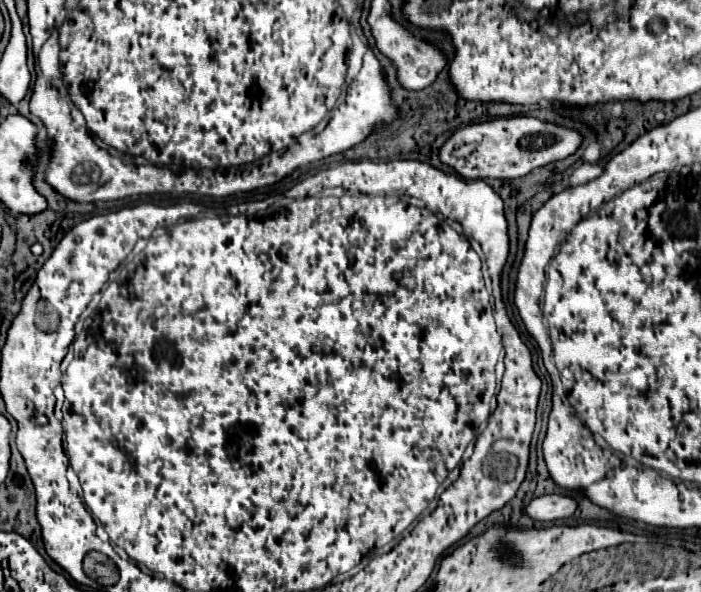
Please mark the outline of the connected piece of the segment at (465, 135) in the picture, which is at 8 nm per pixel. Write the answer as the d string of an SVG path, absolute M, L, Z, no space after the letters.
M529 116L495 118L457 130L439 150L439 160L467 180L519 178L533 168L571 156L581 144L581 136L569 128L541 122Z

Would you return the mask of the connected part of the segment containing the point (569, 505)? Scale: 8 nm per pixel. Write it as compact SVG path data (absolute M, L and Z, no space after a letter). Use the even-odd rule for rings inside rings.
M547 494L533 498L525 508L523 514L537 520L537 522L553 522L561 518L569 518L577 508L577 502L567 496Z

